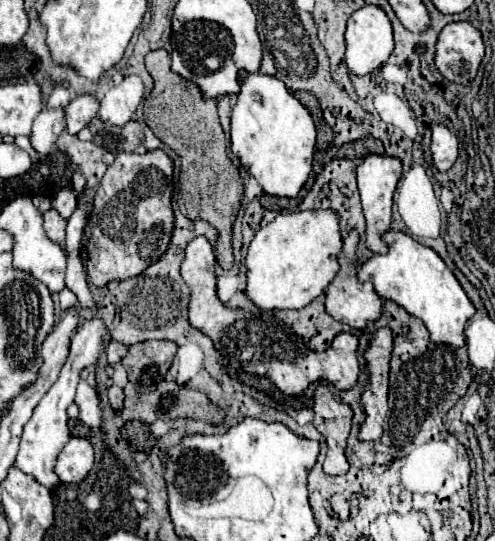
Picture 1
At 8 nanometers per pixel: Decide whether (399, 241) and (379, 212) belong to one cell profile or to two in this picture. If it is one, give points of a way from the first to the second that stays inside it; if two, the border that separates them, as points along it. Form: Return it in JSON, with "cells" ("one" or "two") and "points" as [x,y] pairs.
{"cells":"two","points":[[374,253],[386,254],[386,252],[388,252],[388,245],[386,244],[386,241],[383,239],[383,235],[393,227]]}

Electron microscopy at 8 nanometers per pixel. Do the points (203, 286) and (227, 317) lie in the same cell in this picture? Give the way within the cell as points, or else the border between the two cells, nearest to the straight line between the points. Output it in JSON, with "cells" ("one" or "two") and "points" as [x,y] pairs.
{"cells":"one","points":[[211,303]]}

